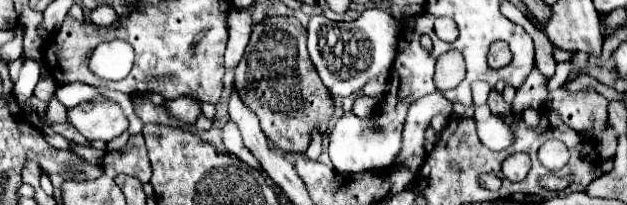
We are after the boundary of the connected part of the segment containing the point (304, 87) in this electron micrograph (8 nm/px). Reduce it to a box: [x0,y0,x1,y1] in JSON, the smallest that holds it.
[234,16,334,154]

